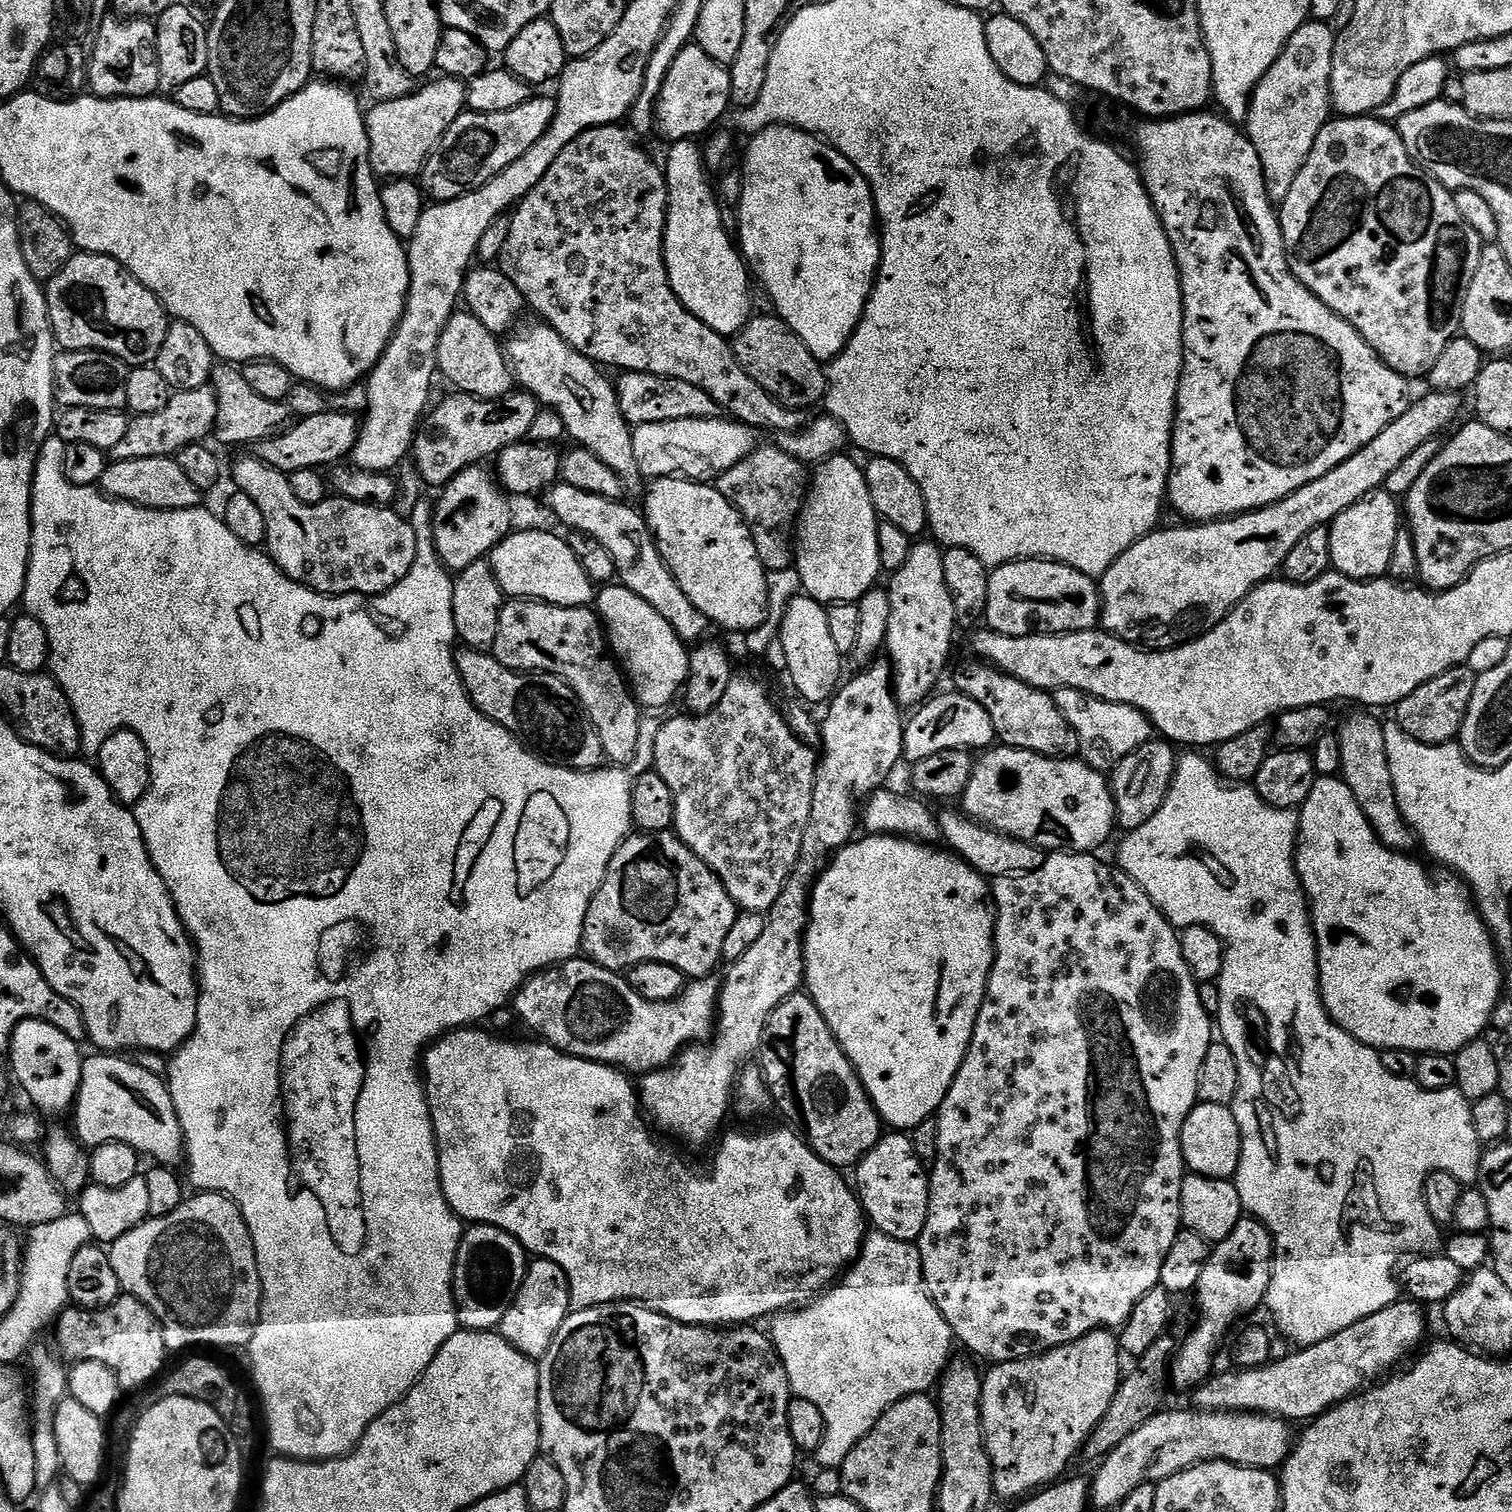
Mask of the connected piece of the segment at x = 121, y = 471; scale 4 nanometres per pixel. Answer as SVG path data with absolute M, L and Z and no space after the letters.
M130 458L129 460L112 460L108 469L102 474L99 489L105 496L114 500L125 500L143 508L166 510L186 510L199 508L202 504L202 493L186 473L178 466L175 458Z

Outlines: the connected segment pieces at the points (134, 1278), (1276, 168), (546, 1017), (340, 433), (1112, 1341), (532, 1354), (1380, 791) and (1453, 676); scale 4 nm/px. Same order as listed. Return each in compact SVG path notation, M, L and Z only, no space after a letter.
M200 1192L192 1195L185 1199L182 1206L178 1206L178 1210L174 1210L174 1214L166 1214L157 1220L149 1218L144 1223L139 1224L134 1230L130 1230L130 1234L122 1234L122 1238L118 1238L118 1242L114 1242L107 1249L110 1266L114 1266L114 1274L118 1274L118 1282L121 1289L127 1295L133 1296L135 1300L140 1300L156 1315L158 1322L164 1328L164 1341L169 1353L175 1354L175 1352L182 1351L183 1348L192 1348L195 1344L213 1344L216 1348L241 1347L240 1349L243 1349L255 1341L256 1330L262 1324L264 1295L262 1294L262 1282L258 1274L258 1258L254 1250L254 1242L250 1238L250 1230L242 1218L240 1208L233 1200L218 1192Z
M1304 23L1290 38L1290 42L1284 47L1284 53L1276 59L1274 66L1266 70L1262 82L1258 82L1249 99L1246 135L1254 150L1258 150L1258 158L1262 158L1262 174L1268 198L1273 205L1283 204L1286 194L1290 194L1290 186L1294 186L1298 170L1302 170L1306 158L1310 158L1310 150L1314 150L1314 138L1318 138L1322 126L1330 119L1333 111L1332 59L1336 37L1337 33L1333 32L1327 23Z
M573 958L555 968L537 972L524 981L524 987L515 994L514 1009L530 1031L537 1032L541 1041L551 1044L559 1052L611 1064L632 1074L647 1074L673 1063L681 1048L707 1041L713 1035L720 995L720 984L714 981L712 978L692 980L681 996L658 1002L642 998L642 994L635 992L621 973L606 970L587 958Z
M329 410L322 414L314 414L314 418L297 419L280 435L260 441L255 445L254 455L262 462L266 462L266 466L274 466L274 470L285 474L311 468L324 470L324 467L327 469L349 459L352 447L356 444L357 431L357 417L355 420L348 412Z
M1101 1330L1086 1334L1069 1344L1063 1344L1061 1348L1051 1347L1039 1354L1029 1355L1027 1358L1008 1360L1004 1364L992 1364L989 1367L989 1372L985 1371L983 1373L984 1385L982 1386L982 1398L980 1399L980 1425L984 1435L984 1449L988 1455L988 1461L992 1464L992 1491L999 1499L1001 1496L1004 1500L1016 1502L1021 1498L1027 1498L1039 1492L1041 1488L1057 1483L1067 1473L1064 1471L1071 1466L1072 1459L1075 1456L1079 1457L1081 1455L1084 1443L1090 1438L1094 1426L1098 1426L1102 1414L1106 1414L1106 1410L1110 1410L1110 1402L1114 1402L1114 1394L1118 1390L1122 1379L1120 1360L1122 1361L1122 1353L1117 1333L1112 1330Z
M536 1258L529 1263L522 1286L510 1310L506 1310L506 1318L502 1318L498 1331L500 1337L510 1342L510 1346L514 1346L514 1350L538 1362L544 1357L546 1350L550 1350L550 1342L554 1342L554 1334L558 1334L562 1322L566 1322L571 1311L573 1307L568 1279L562 1266Z
M1352 716L1338 729L1340 745L1342 746L1342 766L1340 776L1344 781L1347 795L1366 814L1370 826L1376 832L1376 837L1387 848L1405 854L1411 853L1417 847L1416 833L1402 818L1398 798L1394 790L1392 777L1392 762L1388 758L1388 739L1384 733L1384 724L1372 716Z
M1467 666L1451 668L1438 678L1430 678L1414 694L1406 694L1394 705L1394 723L1410 738L1423 744L1451 744L1460 735L1460 727L1468 713L1470 698L1474 698L1474 686L1478 673Z

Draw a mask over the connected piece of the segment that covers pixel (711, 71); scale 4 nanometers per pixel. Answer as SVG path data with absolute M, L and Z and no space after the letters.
M690 43L674 58L666 82L656 99L655 131L667 142L677 140L695 141L696 136L707 137L717 127L716 123L727 114L732 104L732 83L730 71L725 65L714 62L706 50L696 43Z

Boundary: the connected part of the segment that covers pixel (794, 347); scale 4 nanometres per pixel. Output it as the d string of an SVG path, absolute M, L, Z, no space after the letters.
M753 315L748 325L736 333L731 345L742 370L746 370L758 386L767 390L785 408L809 410L823 401L824 392L828 389L825 365L806 350L802 338L791 332L779 316Z

